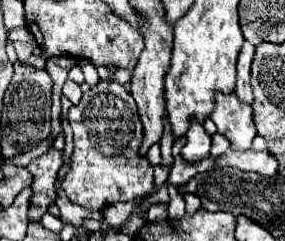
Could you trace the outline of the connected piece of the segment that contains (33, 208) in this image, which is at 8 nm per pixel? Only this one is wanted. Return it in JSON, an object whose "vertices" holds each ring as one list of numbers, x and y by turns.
{"vertices":[[49,148,45,154,41,154,35,162,27,166,27,170,33,174,33,196,29,206,29,222,39,222,41,216,47,212,47,208,55,202,55,178,61,168,61,152,55,148]]}

